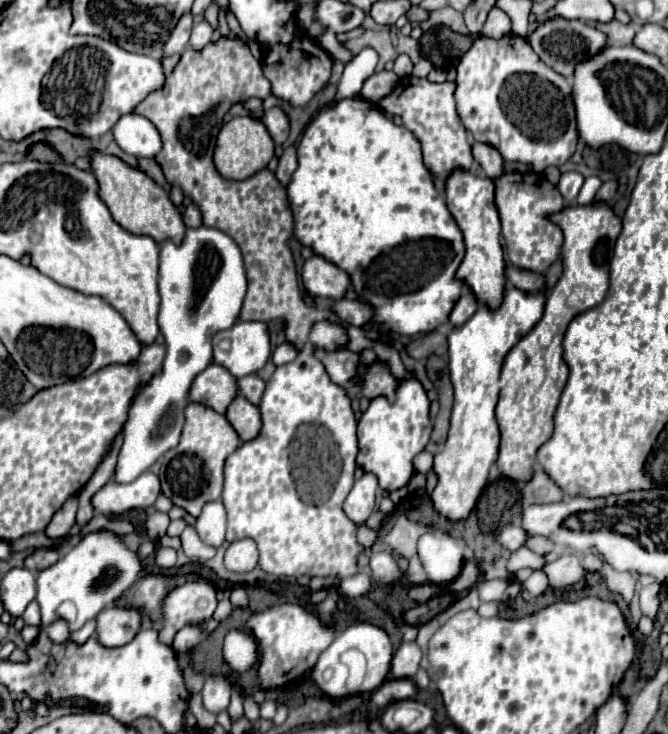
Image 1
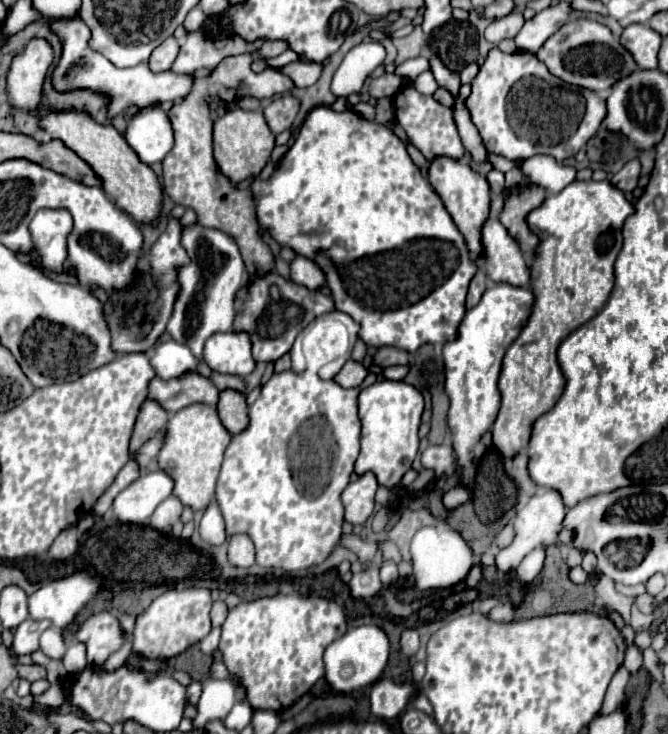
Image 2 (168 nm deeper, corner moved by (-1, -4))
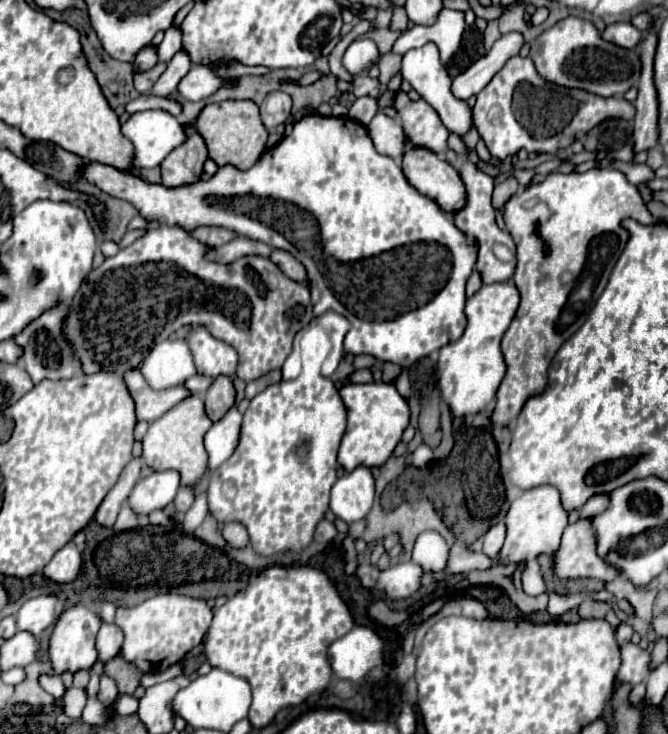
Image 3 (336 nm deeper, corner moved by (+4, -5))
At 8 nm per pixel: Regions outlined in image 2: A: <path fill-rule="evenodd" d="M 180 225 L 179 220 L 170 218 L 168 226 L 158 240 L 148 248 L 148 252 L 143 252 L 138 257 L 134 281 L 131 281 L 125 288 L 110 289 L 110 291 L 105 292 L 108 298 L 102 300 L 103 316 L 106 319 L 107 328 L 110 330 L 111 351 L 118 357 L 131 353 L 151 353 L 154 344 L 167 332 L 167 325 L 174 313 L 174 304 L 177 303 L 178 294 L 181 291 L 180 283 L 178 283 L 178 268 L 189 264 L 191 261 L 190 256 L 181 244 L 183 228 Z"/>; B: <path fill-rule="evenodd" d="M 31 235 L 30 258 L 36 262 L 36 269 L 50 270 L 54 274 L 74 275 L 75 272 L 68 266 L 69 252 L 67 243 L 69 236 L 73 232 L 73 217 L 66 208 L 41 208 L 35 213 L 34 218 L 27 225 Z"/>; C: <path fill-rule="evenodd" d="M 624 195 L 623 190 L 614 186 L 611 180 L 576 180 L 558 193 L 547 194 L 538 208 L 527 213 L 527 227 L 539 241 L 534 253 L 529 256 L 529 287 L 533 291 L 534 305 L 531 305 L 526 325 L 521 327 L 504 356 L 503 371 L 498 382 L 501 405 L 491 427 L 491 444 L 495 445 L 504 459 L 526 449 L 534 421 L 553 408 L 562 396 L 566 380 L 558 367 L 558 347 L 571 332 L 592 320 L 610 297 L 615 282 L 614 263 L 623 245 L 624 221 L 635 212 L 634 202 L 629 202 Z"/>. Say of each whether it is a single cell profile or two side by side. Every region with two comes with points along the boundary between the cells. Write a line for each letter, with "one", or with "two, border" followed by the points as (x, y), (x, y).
A: one
B: one
C: one

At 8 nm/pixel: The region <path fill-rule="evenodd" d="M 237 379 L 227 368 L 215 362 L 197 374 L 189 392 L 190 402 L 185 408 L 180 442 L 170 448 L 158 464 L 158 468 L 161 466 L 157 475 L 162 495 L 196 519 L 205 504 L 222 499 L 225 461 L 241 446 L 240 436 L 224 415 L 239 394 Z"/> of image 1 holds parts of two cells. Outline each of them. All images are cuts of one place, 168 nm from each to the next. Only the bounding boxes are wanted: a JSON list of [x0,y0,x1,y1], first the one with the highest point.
[[189,362,239,415],[157,401,241,519]]

